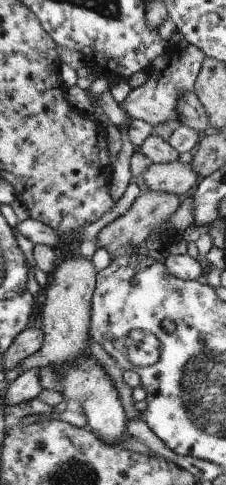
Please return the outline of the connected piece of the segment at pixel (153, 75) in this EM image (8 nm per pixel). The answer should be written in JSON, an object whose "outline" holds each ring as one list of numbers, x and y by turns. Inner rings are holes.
{"outline":[[168,43,165,52,157,56,153,60,154,64,147,69,149,76,146,83,131,89,121,108,125,108,131,119,143,120,153,127,159,124,170,124,172,127,178,125,177,100,185,92,194,92,194,84,205,57,205,54,193,44,187,44,187,48,181,50,179,46]]}

